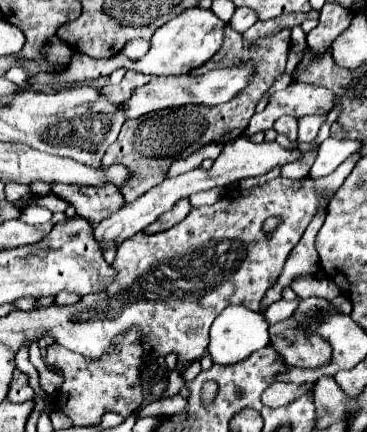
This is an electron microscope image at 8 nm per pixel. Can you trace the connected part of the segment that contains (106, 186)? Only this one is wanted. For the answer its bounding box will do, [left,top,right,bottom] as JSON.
[52,183,124,227]

